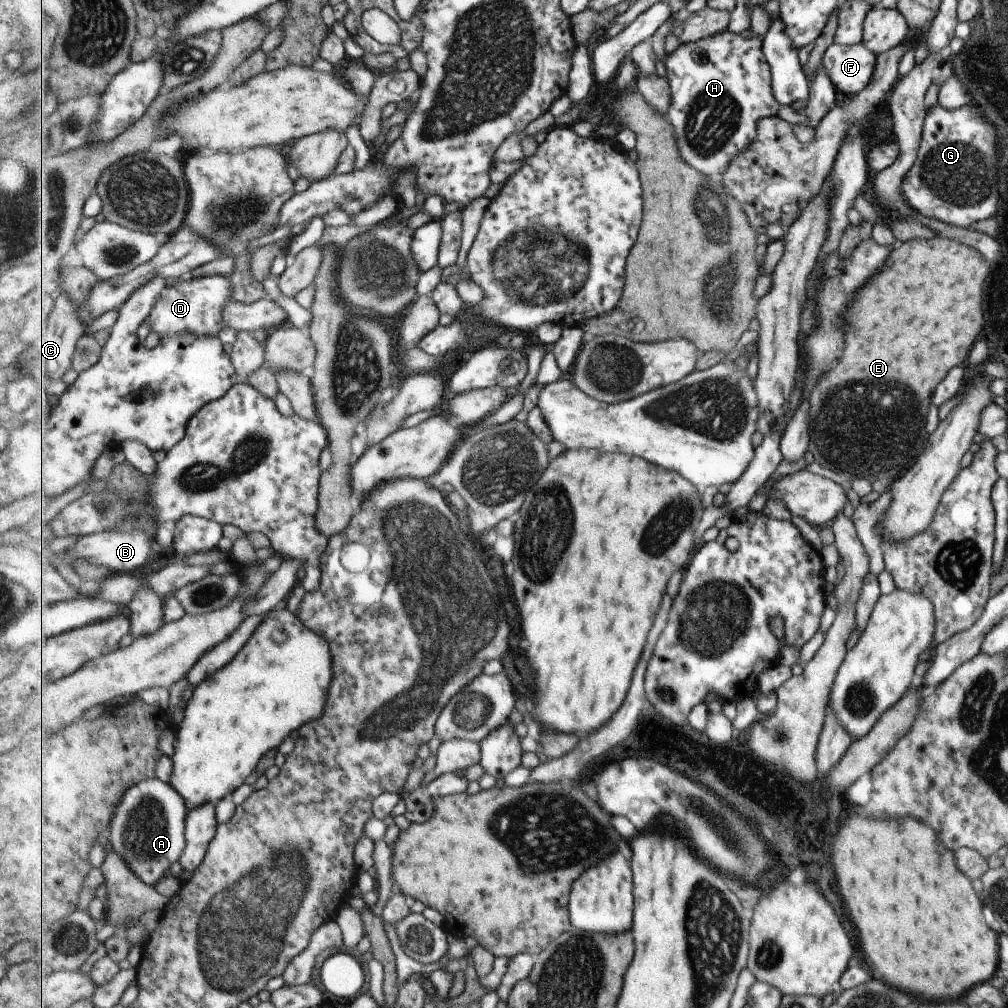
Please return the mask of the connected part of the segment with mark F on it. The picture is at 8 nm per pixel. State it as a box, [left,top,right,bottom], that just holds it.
[821,43,876,97]

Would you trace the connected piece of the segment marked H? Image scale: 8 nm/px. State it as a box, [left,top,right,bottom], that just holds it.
[664,29,781,177]

